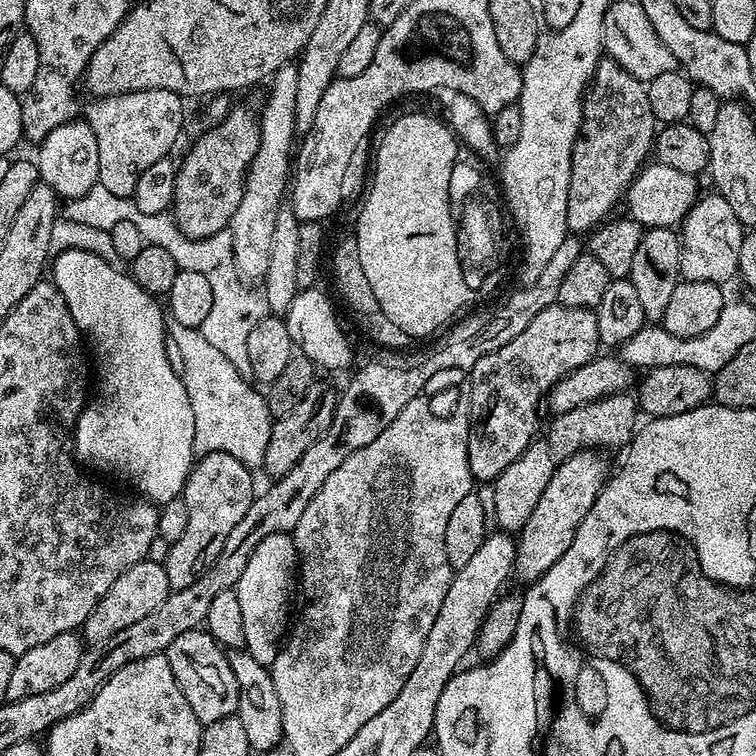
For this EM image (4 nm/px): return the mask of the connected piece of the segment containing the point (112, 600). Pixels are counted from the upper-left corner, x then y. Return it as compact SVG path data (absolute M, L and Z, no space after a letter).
M149 558L130 566L130 570L126 570L126 574L121 574L111 584L110 590L106 590L106 594L102 594L98 606L94 606L94 610L90 610L82 629L83 639L89 645L106 642L106 638L118 634L118 630L131 626L132 623L146 618L146 614L158 610L158 606L162 606L162 602L166 602L169 591L166 570L159 559Z

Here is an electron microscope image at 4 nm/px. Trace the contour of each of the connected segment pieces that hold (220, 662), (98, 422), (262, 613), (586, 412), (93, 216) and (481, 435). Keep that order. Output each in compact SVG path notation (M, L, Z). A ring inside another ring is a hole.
M203 627L186 630L186 634L178 634L174 642L170 642L167 653L170 670L174 670L176 685L182 690L186 702L190 702L190 710L194 710L194 718L198 718L201 726L210 722L218 722L218 718L236 715L238 698L238 682L234 678L234 670L230 670L228 652Z
M82 250L61 252L50 264L51 283L66 298L66 306L81 333L97 344L94 376L100 381L97 384L95 381L94 395L76 420L74 452L81 461L84 459L104 472L133 480L135 491L159 506L177 499L188 481L194 463L194 410L166 343L165 309L161 305L159 308L153 296L135 284L127 271L120 270L117 265L102 262L102 258Z
M287 532L282 534L270 534L270 538L262 538L250 554L250 562L246 562L246 570L242 570L242 578L238 578L236 583L236 593L238 603L242 609L242 627L246 629L244 648L254 658L254 662L270 666L274 662L276 655L280 653L282 641L290 628L288 611L292 608L292 588L298 584L298 557L296 554L296 542Z
M632 394L607 396L598 402L590 402L586 406L578 406L578 410L570 410L561 416L552 416L552 425L548 428L546 443L553 456L563 458L585 450L605 450L604 448L620 448L632 443L637 431L638 400Z
M98 182L86 195L69 201L65 207L67 208L64 214L67 219L99 229L110 230L120 222L131 222L141 231L145 243L169 251L180 270L191 270L196 274L205 275L205 279L209 280L210 290L213 291L213 305L210 306L209 315L199 330L206 342L221 351L239 373L246 378L251 377L250 360L246 353L247 335L269 313L269 308L265 297L257 289L250 289L253 287L236 274L231 229L224 229L206 239L186 238L178 230L169 213L145 214L138 210L131 197L114 195Z
M552 304L542 314L537 314L534 322L498 350L478 358L471 368L472 392L468 396L468 461L473 481L488 480L495 482L498 474L526 450L532 441L537 439L536 427L540 424L540 416L536 411L542 408L548 392L566 374L578 370L578 366L586 366L601 347L598 338L598 322L596 313L591 308L571 308L561 304Z

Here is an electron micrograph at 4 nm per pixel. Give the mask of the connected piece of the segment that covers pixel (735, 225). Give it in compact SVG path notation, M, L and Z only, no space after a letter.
M719 194L711 195L701 195L697 199L696 205L684 215L683 221L679 225L680 274L685 280L714 282L724 286L727 285L726 282L731 276L735 277L740 271L740 251L746 235L746 228L745 225L738 222L738 217L734 214L734 210L730 210L730 202L726 202L726 198L722 198Z

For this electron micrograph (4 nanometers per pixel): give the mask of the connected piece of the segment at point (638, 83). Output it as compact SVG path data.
M601 59L584 93L580 137L572 147L570 190L566 202L569 233L588 234L609 219L612 206L627 191L654 148L658 125L650 110L645 81L634 78L618 61Z

